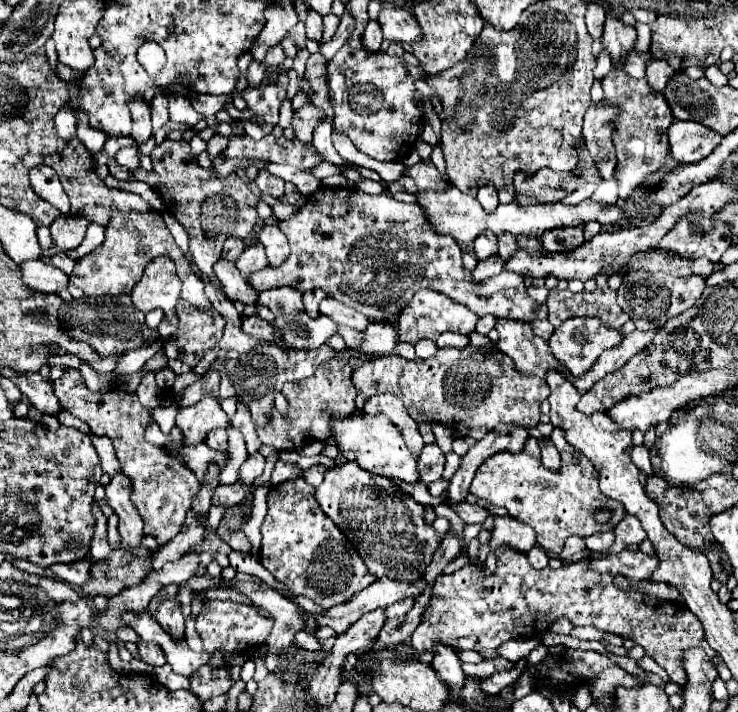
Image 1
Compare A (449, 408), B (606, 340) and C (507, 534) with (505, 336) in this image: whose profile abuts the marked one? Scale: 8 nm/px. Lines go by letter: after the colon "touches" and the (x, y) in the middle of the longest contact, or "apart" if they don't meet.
A: touches (515, 368)
B: touches (552, 354)
C: apart

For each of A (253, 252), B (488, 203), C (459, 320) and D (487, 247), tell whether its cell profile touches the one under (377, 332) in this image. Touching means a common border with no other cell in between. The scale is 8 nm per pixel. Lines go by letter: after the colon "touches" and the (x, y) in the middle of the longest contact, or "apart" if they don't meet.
A: apart
B: apart
C: touches (396, 332)
D: apart

